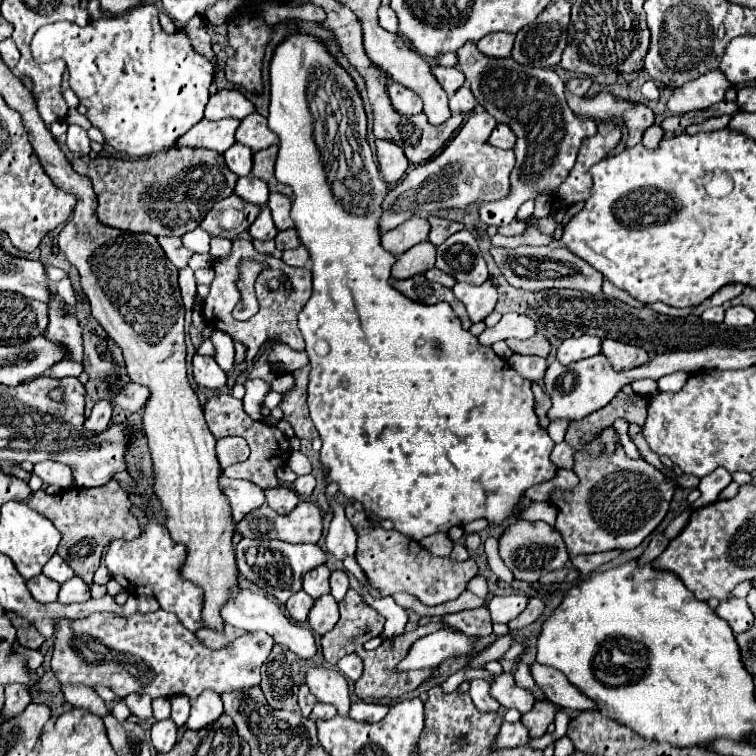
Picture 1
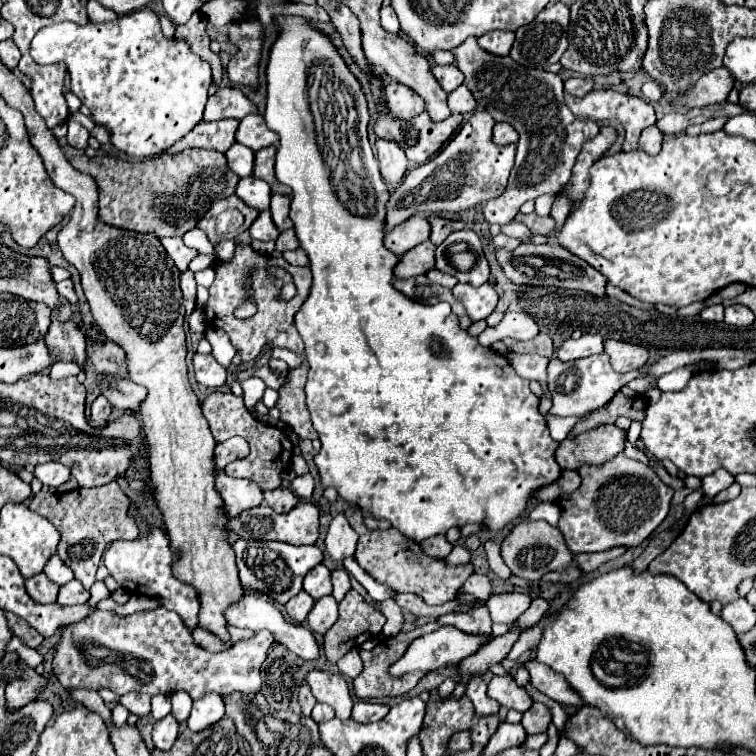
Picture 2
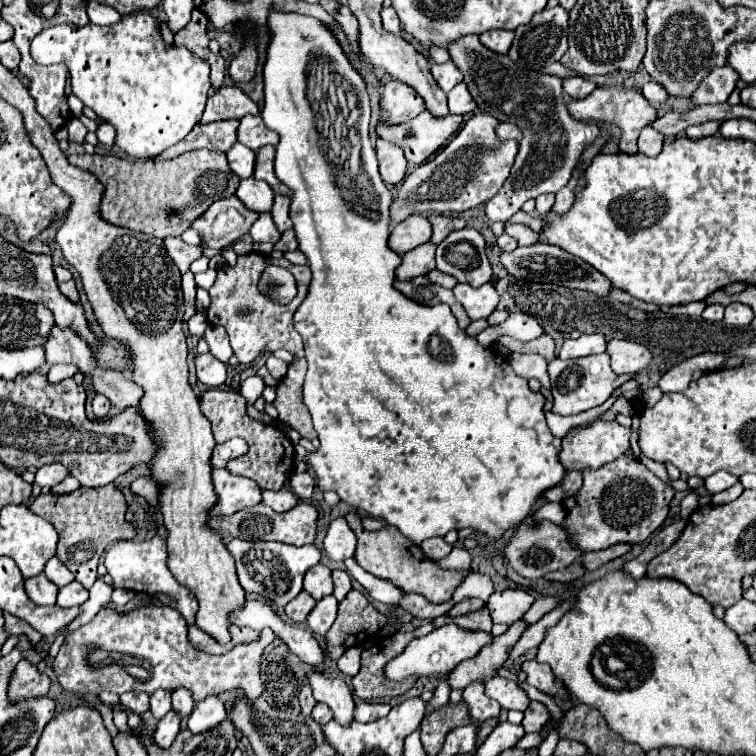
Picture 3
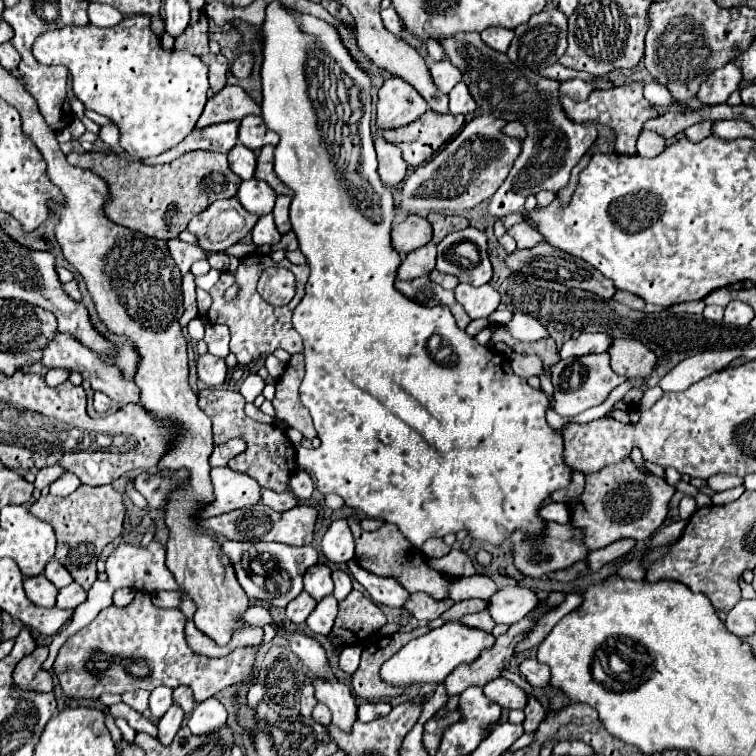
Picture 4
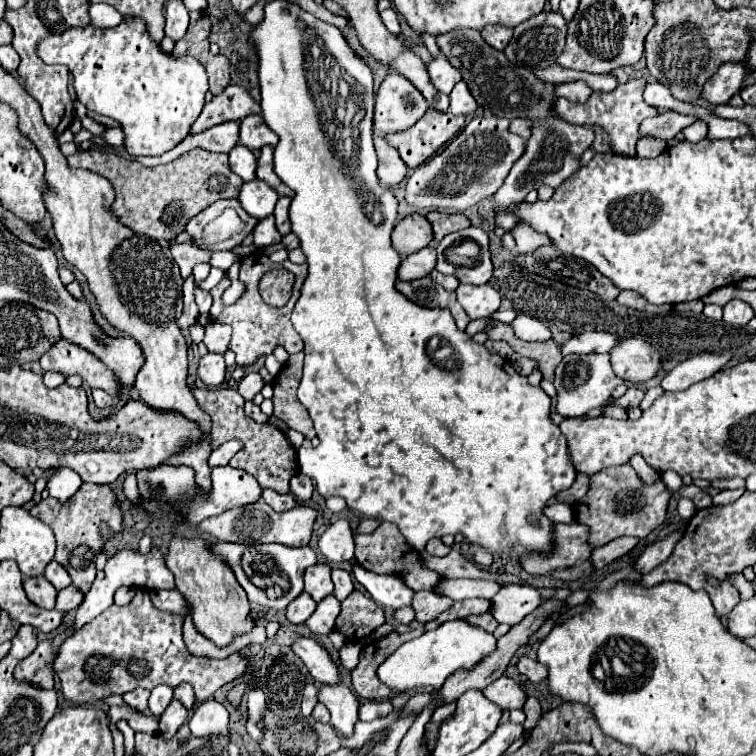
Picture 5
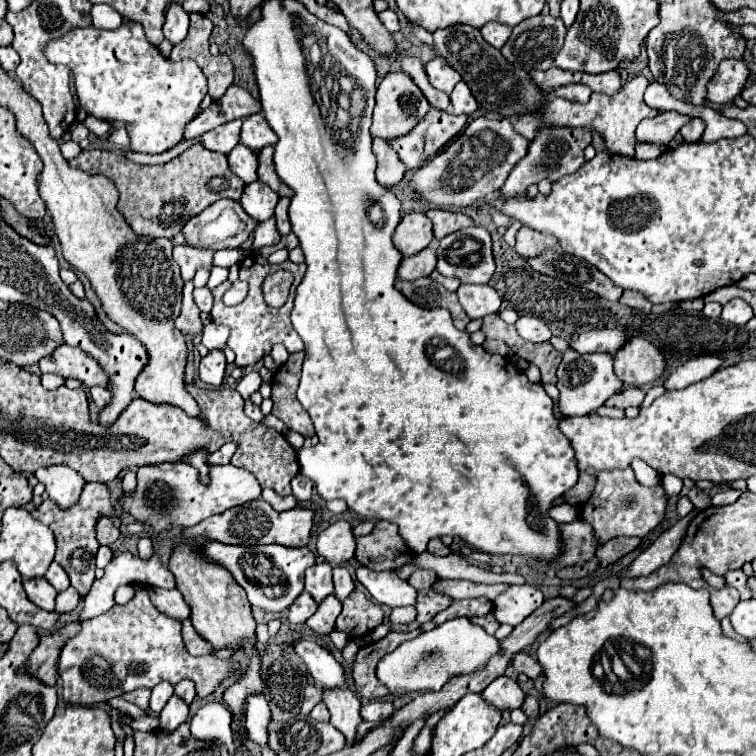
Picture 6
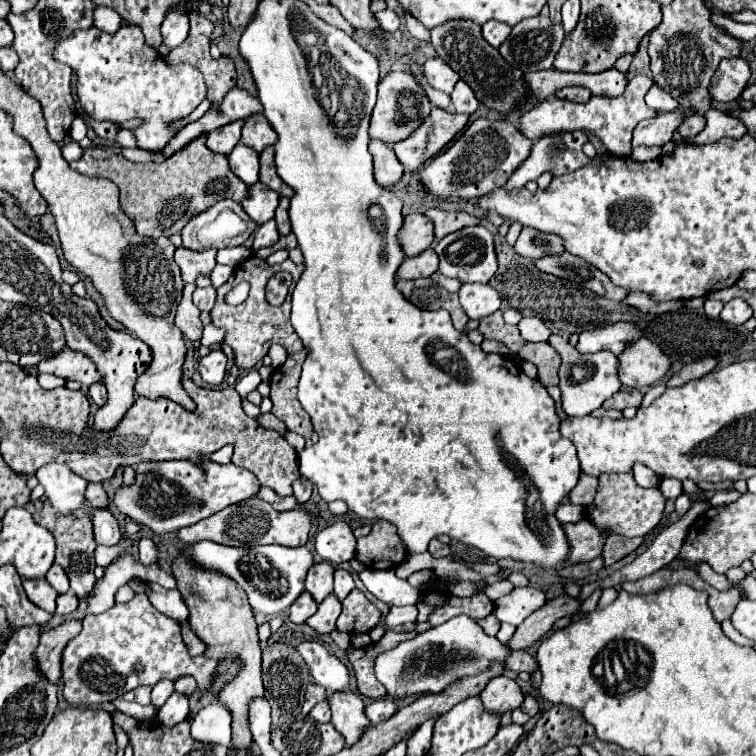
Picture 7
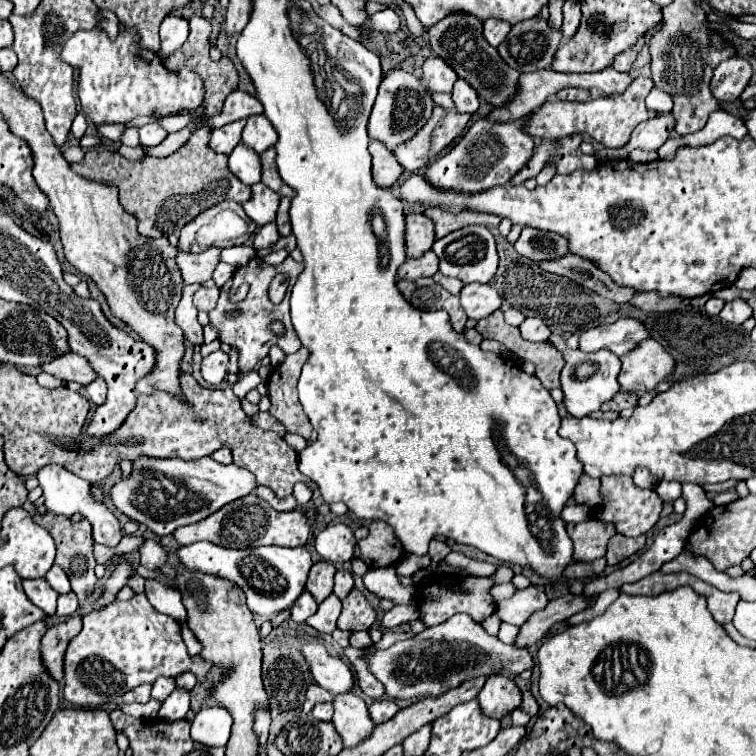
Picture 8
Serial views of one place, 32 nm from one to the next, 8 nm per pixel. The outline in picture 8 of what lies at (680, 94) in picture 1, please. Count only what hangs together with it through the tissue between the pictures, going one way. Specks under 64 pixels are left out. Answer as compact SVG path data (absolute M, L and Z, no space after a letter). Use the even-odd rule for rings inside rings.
M738 56L722 60L714 70L710 90L718 102L734 102L748 86L750 76L752 76L752 68L748 60Z

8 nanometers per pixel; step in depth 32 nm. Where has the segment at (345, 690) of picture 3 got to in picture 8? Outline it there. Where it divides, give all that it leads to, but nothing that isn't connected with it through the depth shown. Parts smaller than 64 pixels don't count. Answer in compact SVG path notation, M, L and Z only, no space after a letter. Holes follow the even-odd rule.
M344 692L340 696L334 696L334 718L332 724L336 726L336 732L344 740L344 748L352 748L360 744L360 740L368 738L368 734L374 728L374 722L368 716L368 708L362 698L354 696L352 692Z

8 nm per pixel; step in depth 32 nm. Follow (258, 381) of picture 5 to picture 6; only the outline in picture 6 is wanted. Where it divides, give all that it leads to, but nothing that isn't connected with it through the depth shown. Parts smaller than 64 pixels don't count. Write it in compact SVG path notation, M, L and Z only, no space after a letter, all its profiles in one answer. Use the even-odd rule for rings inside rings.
M252 371L240 379L236 390L242 394L242 398L250 398L254 392L259 390L261 384L262 379L260 374L256 371Z

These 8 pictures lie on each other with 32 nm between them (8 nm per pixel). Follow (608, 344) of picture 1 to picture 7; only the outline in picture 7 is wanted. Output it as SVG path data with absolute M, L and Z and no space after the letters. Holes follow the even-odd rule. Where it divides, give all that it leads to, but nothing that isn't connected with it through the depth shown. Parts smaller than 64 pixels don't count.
M648 338L632 342L618 356L620 368L618 378L622 386L642 390L642 386L652 386L670 370L670 358Z

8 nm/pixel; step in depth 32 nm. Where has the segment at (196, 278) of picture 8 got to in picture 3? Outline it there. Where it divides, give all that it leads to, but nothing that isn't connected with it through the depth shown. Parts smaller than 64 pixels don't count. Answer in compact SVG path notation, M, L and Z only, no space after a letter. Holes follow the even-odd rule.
M164 238L164 246L168 250L168 256L174 260L180 272L186 272L192 260L200 258L202 252L196 246L188 246L182 238Z

